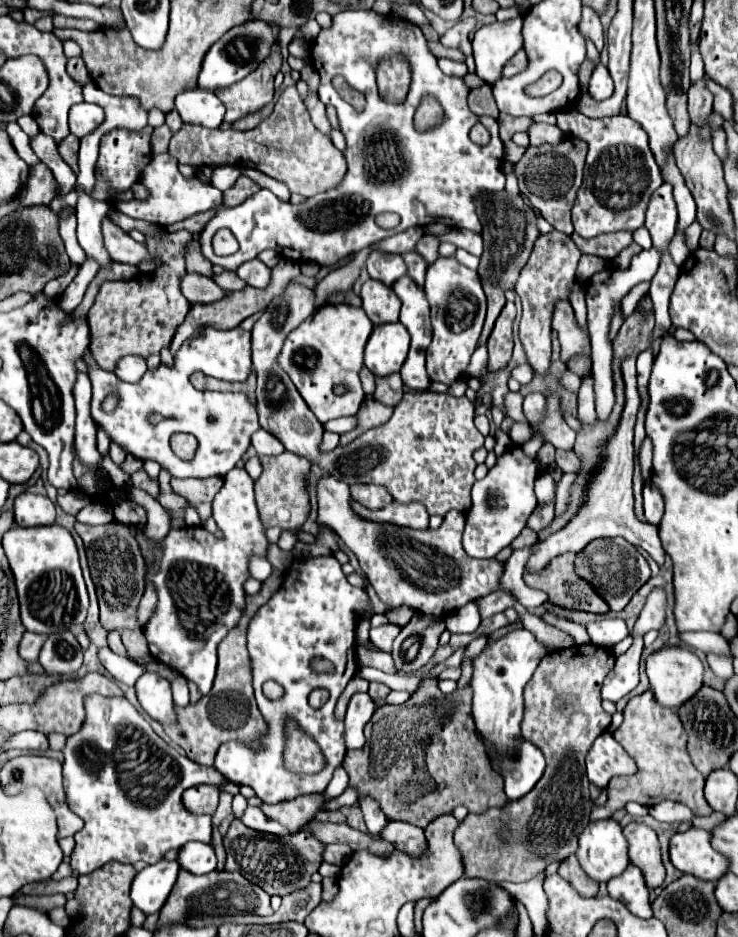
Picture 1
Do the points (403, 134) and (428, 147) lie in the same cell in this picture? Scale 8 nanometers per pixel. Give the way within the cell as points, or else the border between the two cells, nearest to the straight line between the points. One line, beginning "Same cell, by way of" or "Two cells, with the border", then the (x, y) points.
Same cell, by way of (414, 140)

